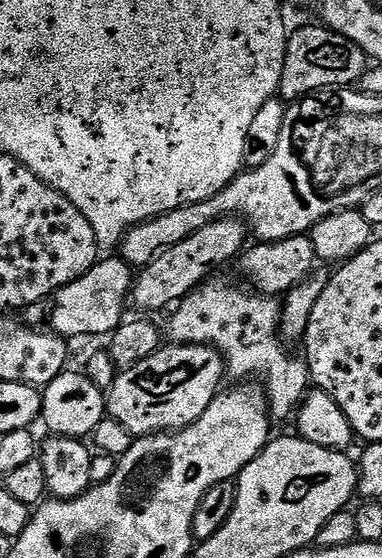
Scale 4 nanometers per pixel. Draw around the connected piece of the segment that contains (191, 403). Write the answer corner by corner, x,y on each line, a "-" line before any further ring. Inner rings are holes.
205,343
163,345
158,351
145,357
145,361
137,361
137,365
116,374
111,390
105,395
107,415
121,421
121,425
125,425
125,429
129,429
136,437
181,431
193,421
197,421
197,417
201,417
205,409
209,409
215,396
220,394
219,382
222,379
225,379
225,364
223,356
215,348

